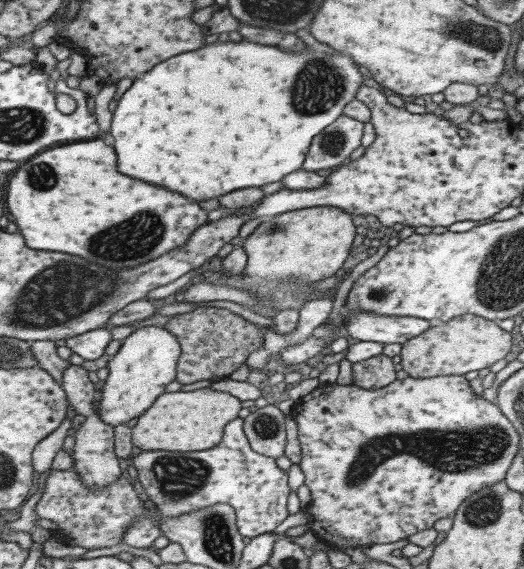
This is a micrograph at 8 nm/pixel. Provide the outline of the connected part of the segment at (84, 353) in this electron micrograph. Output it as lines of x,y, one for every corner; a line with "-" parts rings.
99,327
65,339
64,345
83,360
97,360
109,342
111,342
109,327

